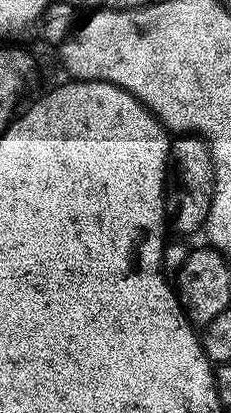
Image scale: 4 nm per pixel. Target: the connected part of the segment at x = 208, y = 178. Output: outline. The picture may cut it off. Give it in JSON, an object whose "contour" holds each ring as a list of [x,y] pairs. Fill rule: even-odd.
{"contour":[[[183,134],[174,137],[169,144],[169,164],[167,182],[171,189],[165,200],[165,213],[170,227],[178,230],[178,235],[189,236],[204,231],[205,221],[211,212],[211,200],[215,188],[215,172],[209,145],[196,134]]]}

